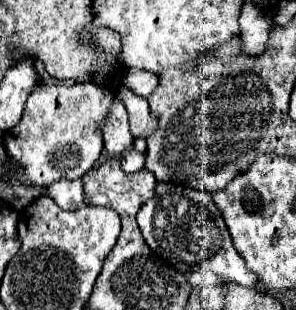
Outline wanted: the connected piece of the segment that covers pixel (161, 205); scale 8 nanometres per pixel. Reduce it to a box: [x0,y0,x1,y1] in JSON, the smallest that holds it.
[137,182,263,292]

